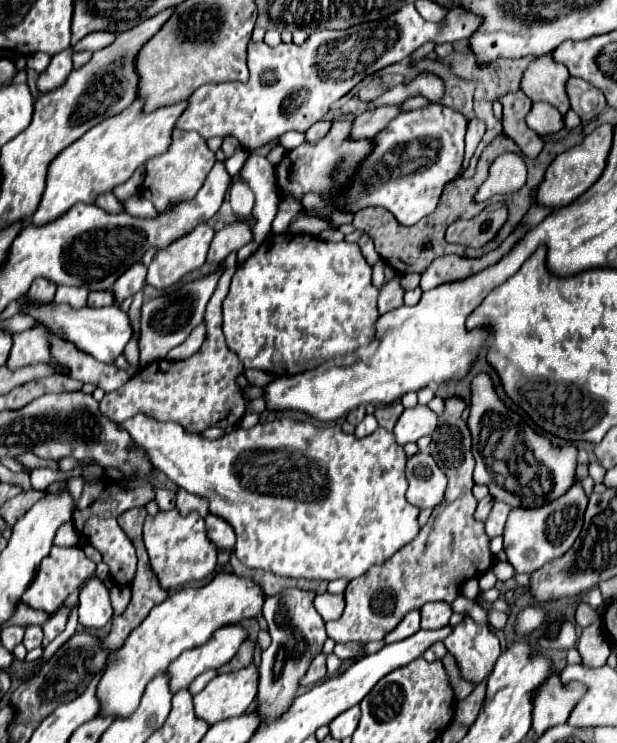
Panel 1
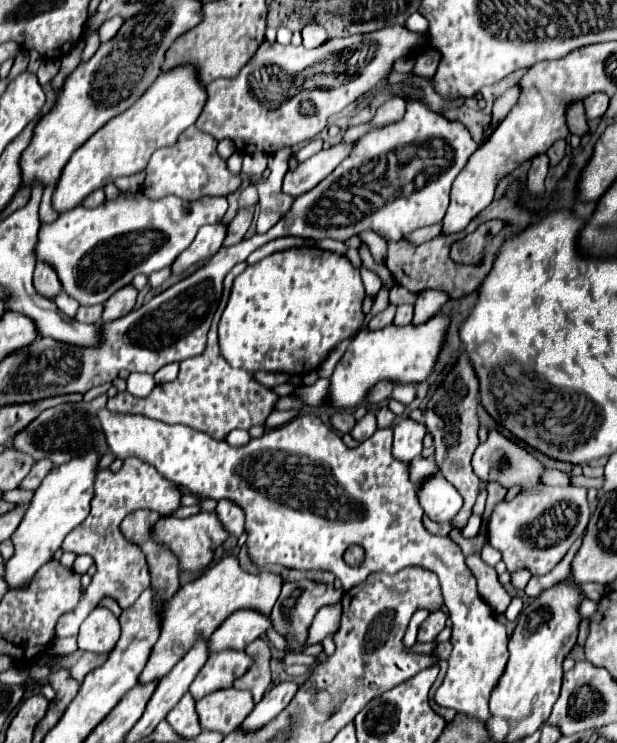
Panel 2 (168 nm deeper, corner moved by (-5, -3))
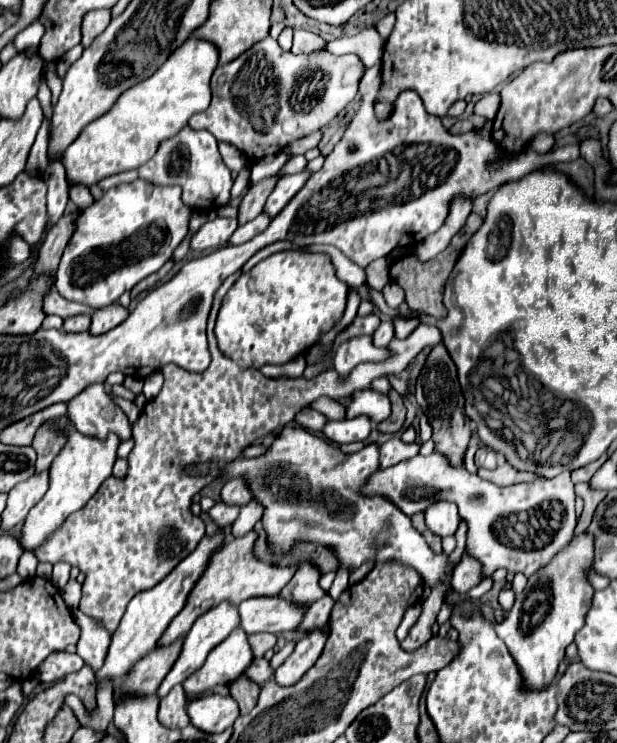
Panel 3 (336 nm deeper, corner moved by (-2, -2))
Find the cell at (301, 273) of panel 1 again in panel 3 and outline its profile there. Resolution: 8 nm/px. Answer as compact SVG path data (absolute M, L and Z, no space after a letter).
M282 250L282 252L278 252L278 254L268 256L268 258L262 260L260 264L256 264L250 272L242 274L242 276L234 282L234 286L228 290L228 294L226 294L224 300L222 300L222 308L220 308L220 314L218 314L218 320L216 320L216 328L214 328L216 338L218 338L218 346L220 346L220 350L222 350L234 364L238 364L240 368L260 368L260 366L264 366L264 364L286 364L286 362L294 360L296 356L304 354L310 346L314 346L314 344L318 342L320 334L322 334L322 332L328 332L328 330L338 322L338 318L342 316L342 312L344 312L344 308L346 308L346 296L348 296L348 286L336 278L336 270L334 270L332 260L330 260L328 254L322 254L322 252L300 252L300 250Z

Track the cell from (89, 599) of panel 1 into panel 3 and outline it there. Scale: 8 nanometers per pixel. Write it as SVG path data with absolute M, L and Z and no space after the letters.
M80 610L74 612L74 620L80 626L80 640L78 640L78 656L88 664L94 672L102 668L108 646L110 646L110 634L96 624L96 620L90 620L90 616L82 614Z

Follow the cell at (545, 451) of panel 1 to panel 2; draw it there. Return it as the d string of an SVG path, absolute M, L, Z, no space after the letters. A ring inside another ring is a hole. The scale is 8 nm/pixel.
M497 429L489 431L489 437L485 443L481 443L473 455L473 471L481 477L483 483L489 481L497 481L499 485L511 489L511 487L521 487L521 491L529 491L535 487L541 487L541 475L547 471L547 467L525 447L521 447L517 441L513 441L511 437L501 435ZM497 459L505 461L505 465L497 471Z

